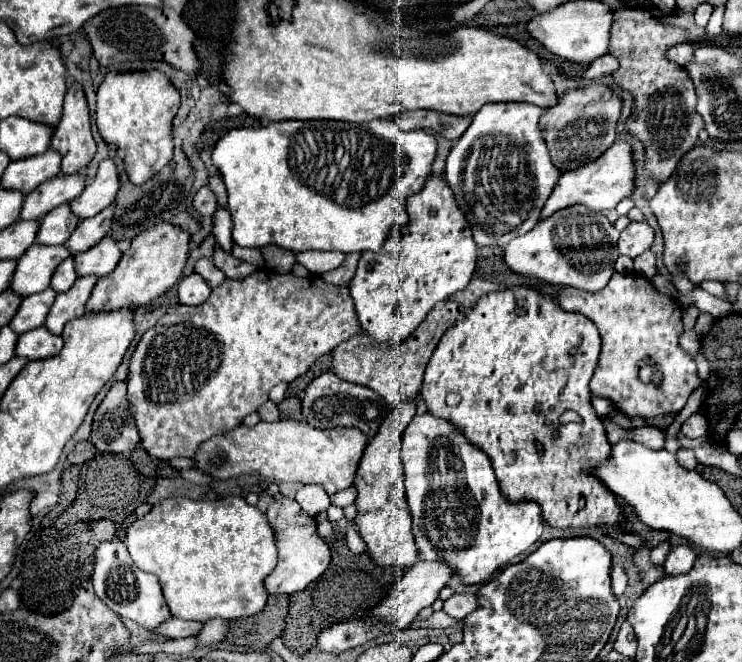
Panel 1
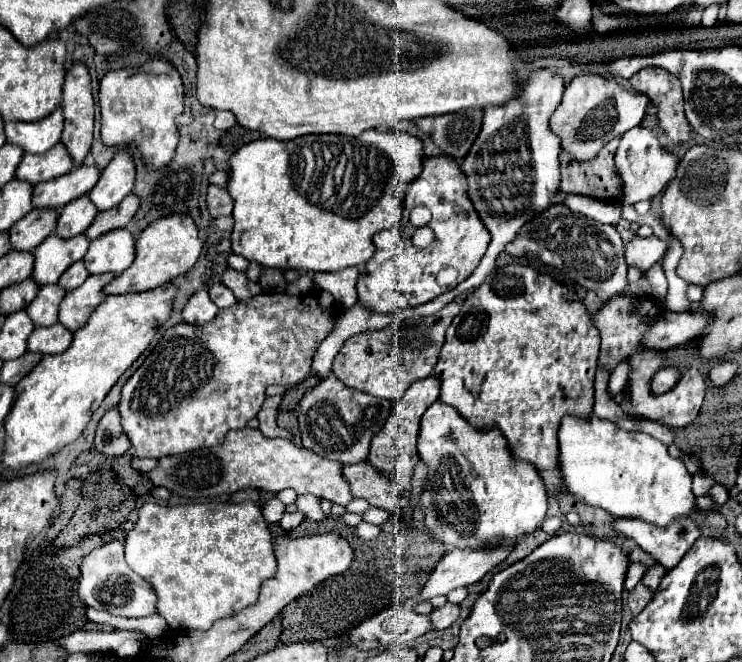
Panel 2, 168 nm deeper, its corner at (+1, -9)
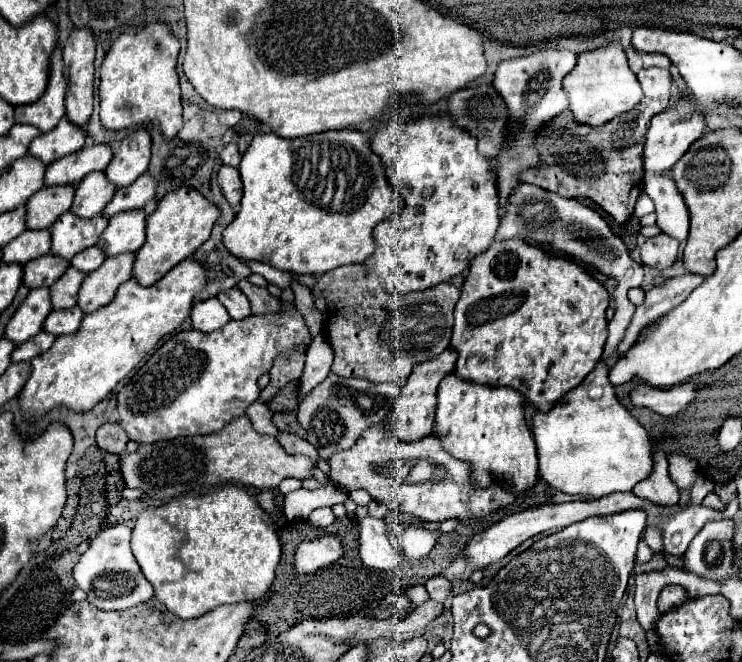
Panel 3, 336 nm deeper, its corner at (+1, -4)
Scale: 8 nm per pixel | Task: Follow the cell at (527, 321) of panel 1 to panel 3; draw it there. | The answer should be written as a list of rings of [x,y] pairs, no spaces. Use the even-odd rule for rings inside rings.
[[[526,240],[492,242],[468,266],[468,274],[466,274],[466,280],[464,280],[464,286],[462,286],[462,296],[460,296],[456,310],[454,310],[456,322],[454,322],[454,334],[452,334],[452,348],[458,352],[456,374],[464,380],[472,380],[472,382],[480,382],[480,384],[506,384],[510,388],[524,392],[526,400],[530,400],[534,408],[550,410],[554,406],[554,402],[560,400],[572,388],[576,388],[594,370],[596,362],[600,360],[602,350],[604,350],[604,342],[606,342],[606,336],[608,336],[608,320],[606,320],[608,302],[610,302],[610,294],[606,292],[606,288],[596,278],[592,278],[580,264],[564,260],[564,258],[550,256],[548,252],[530,246]]]

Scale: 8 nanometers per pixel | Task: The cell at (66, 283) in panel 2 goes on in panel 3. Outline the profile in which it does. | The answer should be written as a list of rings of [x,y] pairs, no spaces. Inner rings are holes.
[[[92,246],[92,248],[86,248],[84,252],[76,254],[76,256],[72,258],[72,266],[78,268],[78,270],[82,270],[82,272],[86,272],[86,274],[90,274],[92,270],[100,268],[104,260],[106,260],[104,250],[98,248],[98,246]]]

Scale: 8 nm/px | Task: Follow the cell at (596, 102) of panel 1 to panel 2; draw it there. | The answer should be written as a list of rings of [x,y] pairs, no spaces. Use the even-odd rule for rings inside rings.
[[[582,73],[564,89],[562,103],[550,117],[550,129],[560,137],[562,151],[568,151],[576,161],[588,161],[590,157],[596,157],[608,141],[636,127],[644,117],[646,103],[648,97],[642,93],[626,91],[612,79]]]

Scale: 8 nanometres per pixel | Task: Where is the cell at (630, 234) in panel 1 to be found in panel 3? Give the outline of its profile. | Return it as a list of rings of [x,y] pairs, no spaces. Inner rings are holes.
[[[660,234],[654,238],[648,238],[642,246],[640,246],[640,256],[642,262],[646,266],[664,270],[670,268],[676,260],[678,260],[678,240],[668,236],[668,234]]]

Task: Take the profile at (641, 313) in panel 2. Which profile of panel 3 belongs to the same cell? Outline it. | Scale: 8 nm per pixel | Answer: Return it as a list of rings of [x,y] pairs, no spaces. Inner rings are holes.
[[[636,384],[632,390],[632,402],[636,406],[646,406],[662,416],[676,416],[680,414],[696,394],[696,384],[684,384],[684,388],[670,388],[658,390],[646,384]]]

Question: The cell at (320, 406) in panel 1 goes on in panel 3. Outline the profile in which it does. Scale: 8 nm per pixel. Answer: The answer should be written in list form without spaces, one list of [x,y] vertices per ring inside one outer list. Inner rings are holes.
[[[328,374],[322,384],[314,388],[298,406],[298,422],[306,430],[306,440],[318,450],[320,462],[318,468],[328,476],[328,464],[326,458],[330,458],[334,452],[340,452],[344,448],[350,448],[360,434],[370,428],[372,424],[382,422],[388,412],[392,410],[392,404],[396,404],[400,394],[400,386],[392,382],[368,382],[364,378],[340,378],[336,374]],[[364,394],[374,400],[372,410],[364,412]]]

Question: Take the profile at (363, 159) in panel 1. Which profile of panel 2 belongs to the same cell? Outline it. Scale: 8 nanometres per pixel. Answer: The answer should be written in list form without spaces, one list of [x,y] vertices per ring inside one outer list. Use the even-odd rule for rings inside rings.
[[[368,129],[358,137],[304,135],[292,141],[258,139],[246,143],[228,159],[228,193],[234,199],[232,251],[264,267],[314,273],[364,265],[374,255],[374,233],[400,221],[408,185],[422,173],[422,163],[422,141],[402,131]]]

